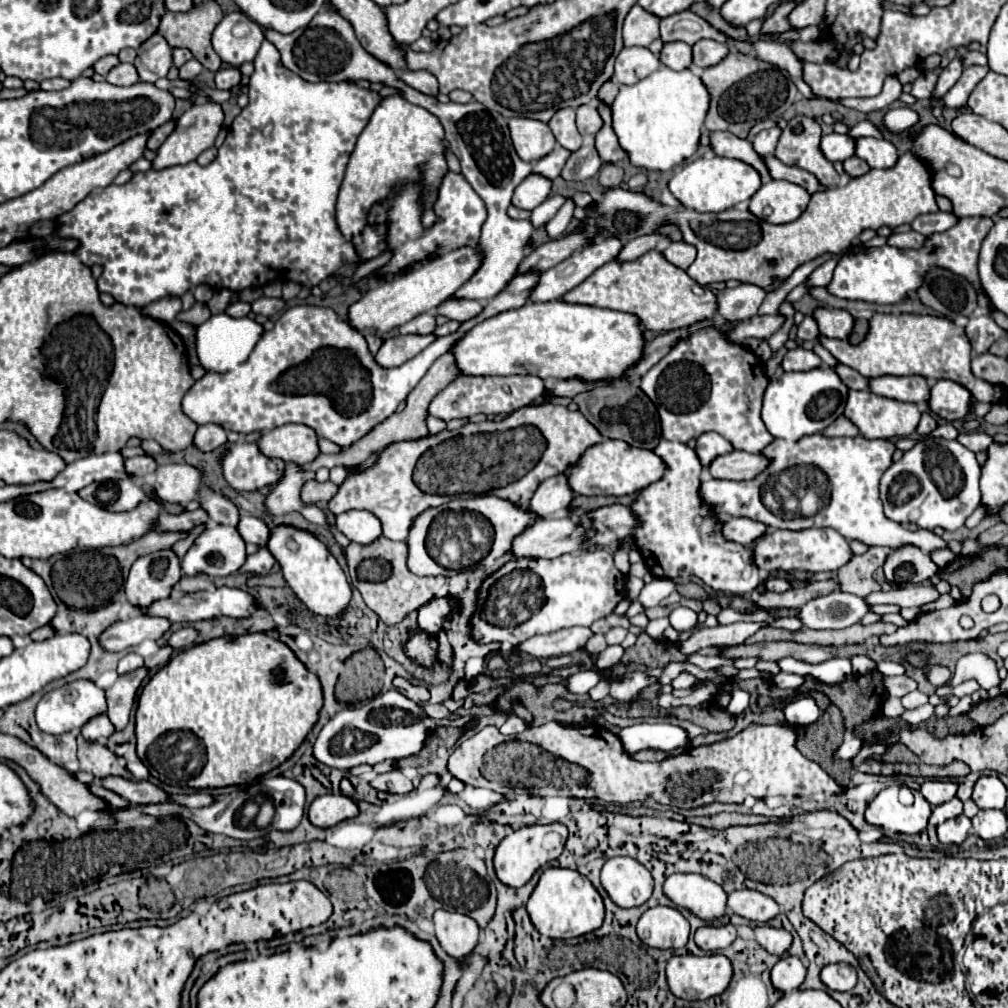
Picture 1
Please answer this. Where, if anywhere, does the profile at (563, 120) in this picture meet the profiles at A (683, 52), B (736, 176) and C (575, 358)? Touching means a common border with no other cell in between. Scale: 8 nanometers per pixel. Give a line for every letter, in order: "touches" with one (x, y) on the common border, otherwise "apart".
A: apart
B: apart
C: apart

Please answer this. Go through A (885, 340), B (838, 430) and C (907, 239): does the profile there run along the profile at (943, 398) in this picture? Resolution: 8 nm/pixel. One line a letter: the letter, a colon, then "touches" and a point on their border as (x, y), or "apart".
A: touches (955, 382)
B: apart
C: apart

